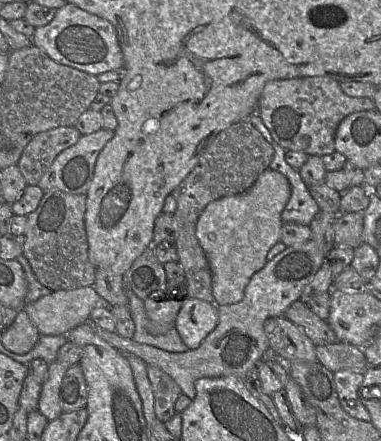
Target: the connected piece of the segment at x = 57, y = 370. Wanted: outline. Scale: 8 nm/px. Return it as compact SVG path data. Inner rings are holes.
M57 362L48 365L48 376L41 385L41 393L37 410L48 421L58 418L63 412L59 401L59 392L62 379L71 366L66 366Z

